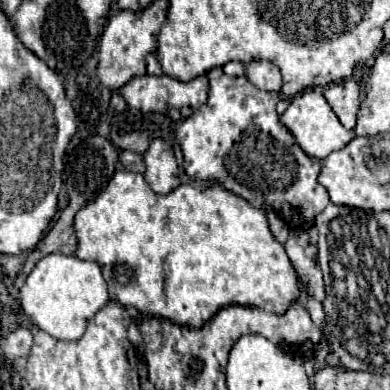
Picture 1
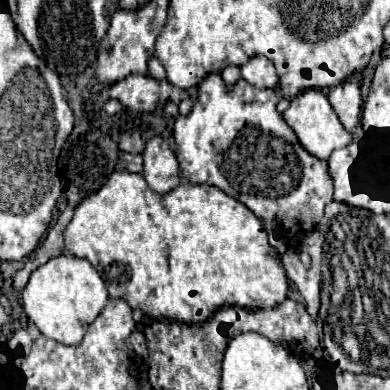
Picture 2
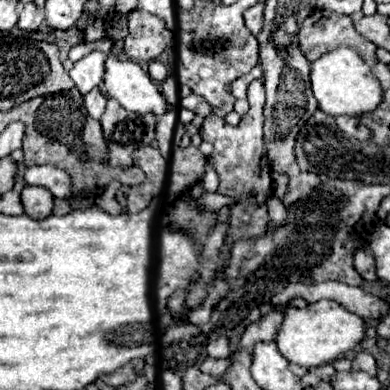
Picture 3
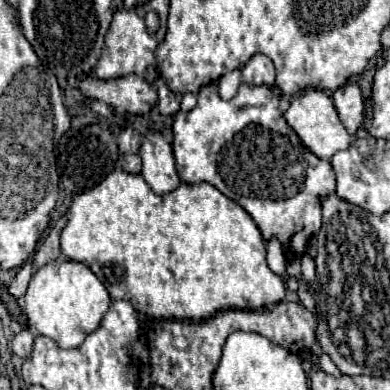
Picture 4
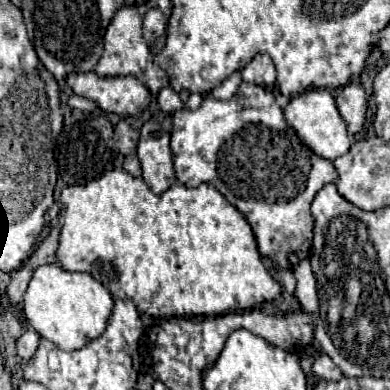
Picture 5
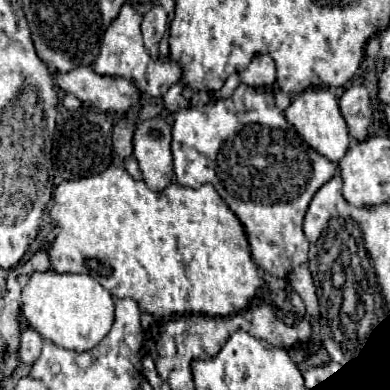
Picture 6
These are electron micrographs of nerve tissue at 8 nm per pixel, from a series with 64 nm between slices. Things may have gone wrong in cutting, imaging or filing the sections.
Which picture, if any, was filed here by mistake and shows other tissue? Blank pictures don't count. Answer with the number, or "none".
3

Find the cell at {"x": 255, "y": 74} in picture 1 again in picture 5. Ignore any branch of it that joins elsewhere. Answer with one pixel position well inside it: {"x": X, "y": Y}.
{"x": 262, "y": 71}

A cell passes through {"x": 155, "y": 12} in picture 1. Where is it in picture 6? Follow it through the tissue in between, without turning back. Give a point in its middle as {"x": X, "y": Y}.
{"x": 123, "y": 55}

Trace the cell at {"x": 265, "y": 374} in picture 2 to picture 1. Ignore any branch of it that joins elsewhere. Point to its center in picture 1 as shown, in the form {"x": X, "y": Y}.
{"x": 269, "y": 389}

